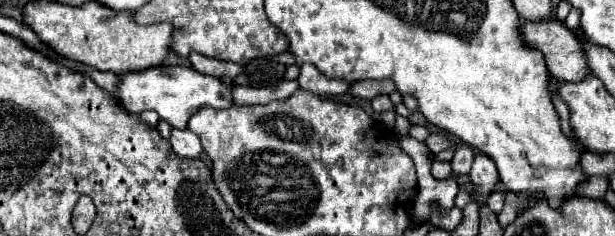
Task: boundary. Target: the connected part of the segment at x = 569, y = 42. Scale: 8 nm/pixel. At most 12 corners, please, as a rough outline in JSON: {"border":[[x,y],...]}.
{"border":[[559,20],[521,24],[557,80],[579,82],[587,62],[577,36]]}

